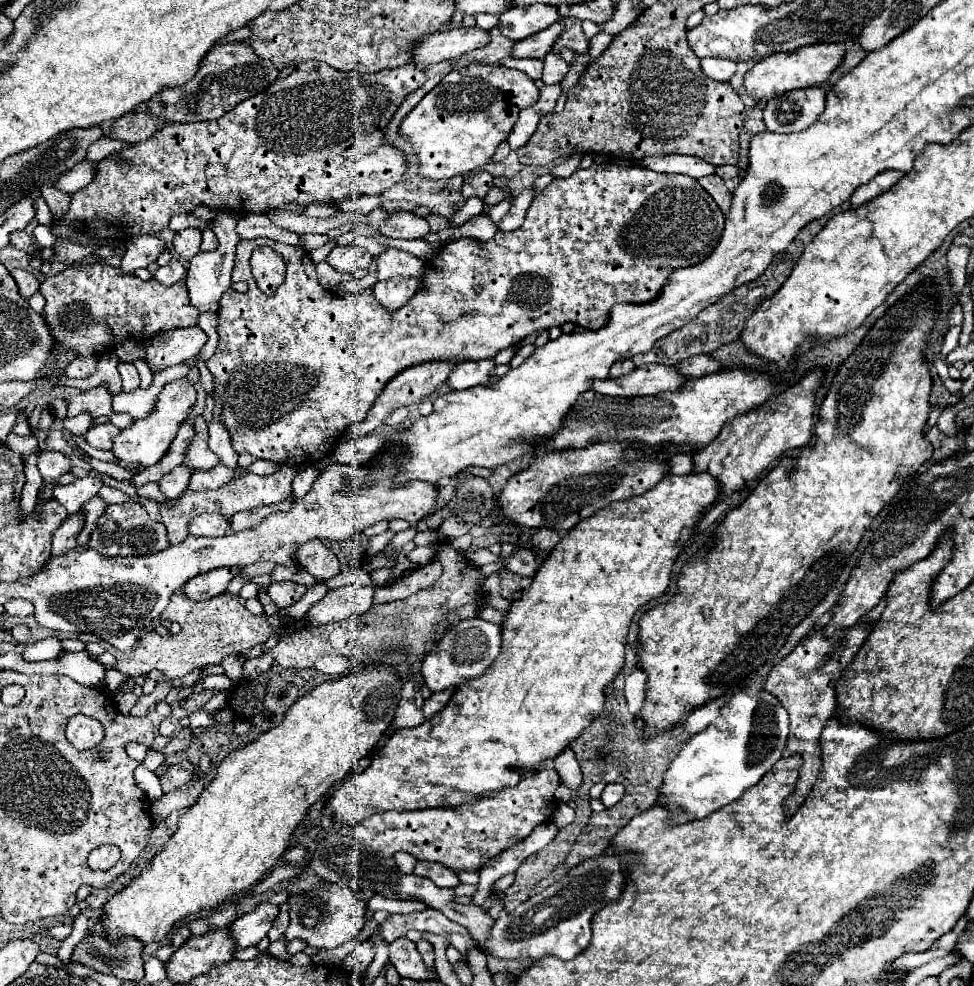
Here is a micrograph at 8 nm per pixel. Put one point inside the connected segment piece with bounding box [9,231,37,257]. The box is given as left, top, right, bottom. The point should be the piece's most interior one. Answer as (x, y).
(20, 240)

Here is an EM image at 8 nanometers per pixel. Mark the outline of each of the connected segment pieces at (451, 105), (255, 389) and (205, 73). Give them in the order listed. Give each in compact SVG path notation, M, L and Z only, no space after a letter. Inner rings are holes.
M471 63L465 69L451 71L443 77L443 81L433 87L415 107L413 111L403 119L399 127L399 135L405 137L419 159L419 175L425 179L451 179L455 175L467 175L475 171L477 167L491 161L497 145L507 139L511 133L519 111L523 107L535 105L539 99L539 91L525 73L519 73L517 69L509 69L503 65L485 65L485 63Z
M595 163L591 169L577 169L567 179L553 179L541 193L537 193L533 197L531 207L527 209L527 215L525 215L525 223L519 229L515 229L511 233L497 231L495 237L487 243L477 241L477 239L457 239L457 241L443 245L443 249L437 251L437 255L431 261L427 261L427 265L425 265L423 283L427 287L427 291L415 293L407 305L403 305L401 309L395 309L395 311L387 311L375 299L373 287L367 287L361 293L353 293L353 295L345 295L345 297L331 295L331 291L325 291L317 281L315 263L311 261L309 253L303 247L291 247L285 243L277 243L273 239L253 239L253 241L241 239L237 243L233 283L247 283L247 289L237 291L235 287L229 287L227 293L223 293L221 307L217 313L219 315L219 327L217 327L219 345L217 345L215 355L205 363L213 375L213 393L219 397L219 403L221 403L221 417L219 419L227 427L227 431L231 435L231 445L239 455L251 453L255 459L267 459L267 461L273 461L277 465L291 465L295 469L313 467L315 463L319 463L321 459L325 459L333 453L335 443L341 439L347 425L363 421L363 417L367 415L367 411L371 409L375 399L381 395L387 381L393 379L405 367L411 367L411 365L421 363L421 361L437 361L437 359L449 359L449 361L493 359L499 351L517 345L527 335L537 333L541 329L565 325L569 321L577 323L579 327L585 327L585 329L599 329L599 327L607 325L605 321L607 321L609 311L615 303L643 305L643 303L655 301L659 297L659 293L663 291L663 283L669 281L669 277L675 269L697 265L699 261L707 259L713 253L715 245L719 245L719 241L721 241L723 229L725 229L725 217L723 217L721 209L717 207L713 197L699 185L699 181L695 181L693 177L687 177L681 173L677 173L677 175L657 173L657 171L651 171L645 167L621 167L621 165L613 165L613 163ZM263 245L273 247L277 253L281 253L283 261L287 265L285 281L279 285L279 289L273 295L265 295L255 285L255 279L251 275L251 265L249 265L251 253Z
M241 41L229 45L215 45L207 57L203 57L203 65L199 65L199 73L187 85L179 85L179 89L163 89L163 93L151 97L147 101L147 109L157 117L167 117L167 121L177 123L193 123L193 121L215 121L223 117L223 113L231 111L241 101L261 93L267 89L279 71L271 61L255 57L253 49Z

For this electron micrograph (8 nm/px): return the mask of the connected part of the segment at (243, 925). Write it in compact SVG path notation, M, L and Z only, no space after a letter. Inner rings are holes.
M263 903L255 911L235 919L229 927L229 935L235 941L237 949L257 945L269 933L277 913L279 913L279 907L275 907L271 903Z

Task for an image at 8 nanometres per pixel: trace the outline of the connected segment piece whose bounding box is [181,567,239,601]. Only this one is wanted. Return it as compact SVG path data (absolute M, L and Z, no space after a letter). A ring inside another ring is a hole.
M239 567L207 571L207 573L201 573L199 577L193 577L191 581L187 581L187 585L181 591L183 591L183 595L191 597L191 601L207 601L217 595L223 595L227 583L237 573L239 573Z

